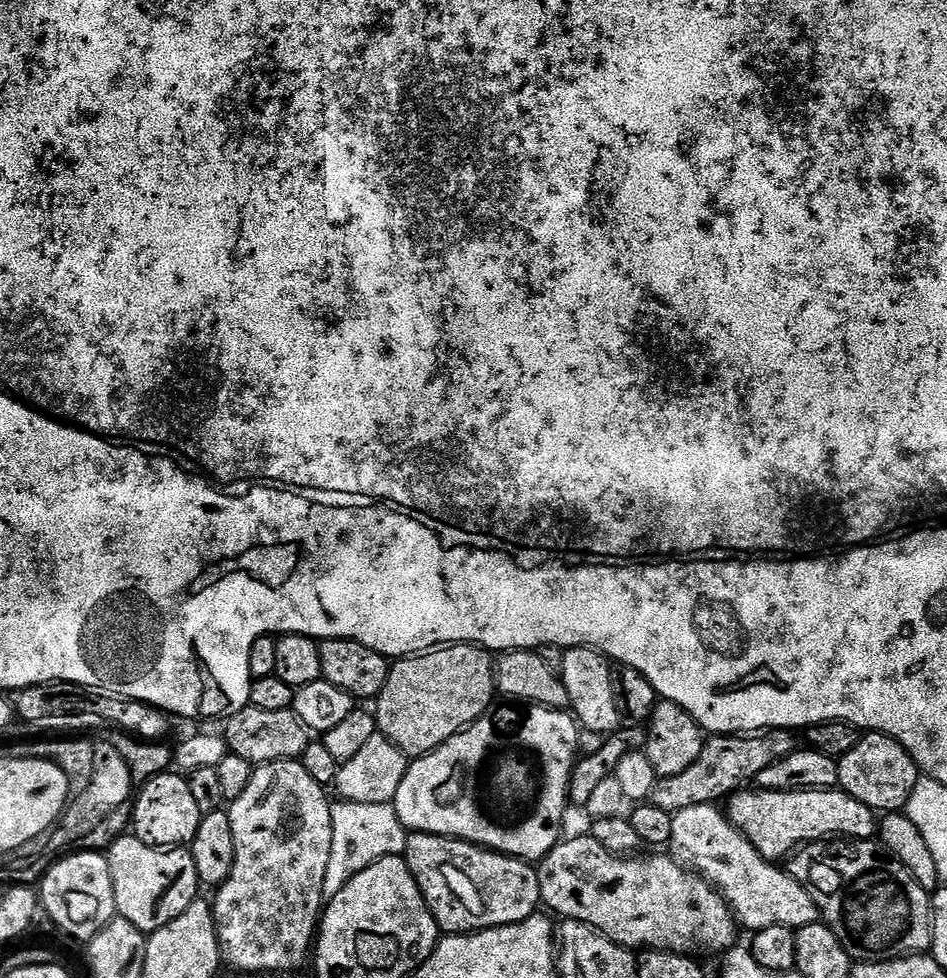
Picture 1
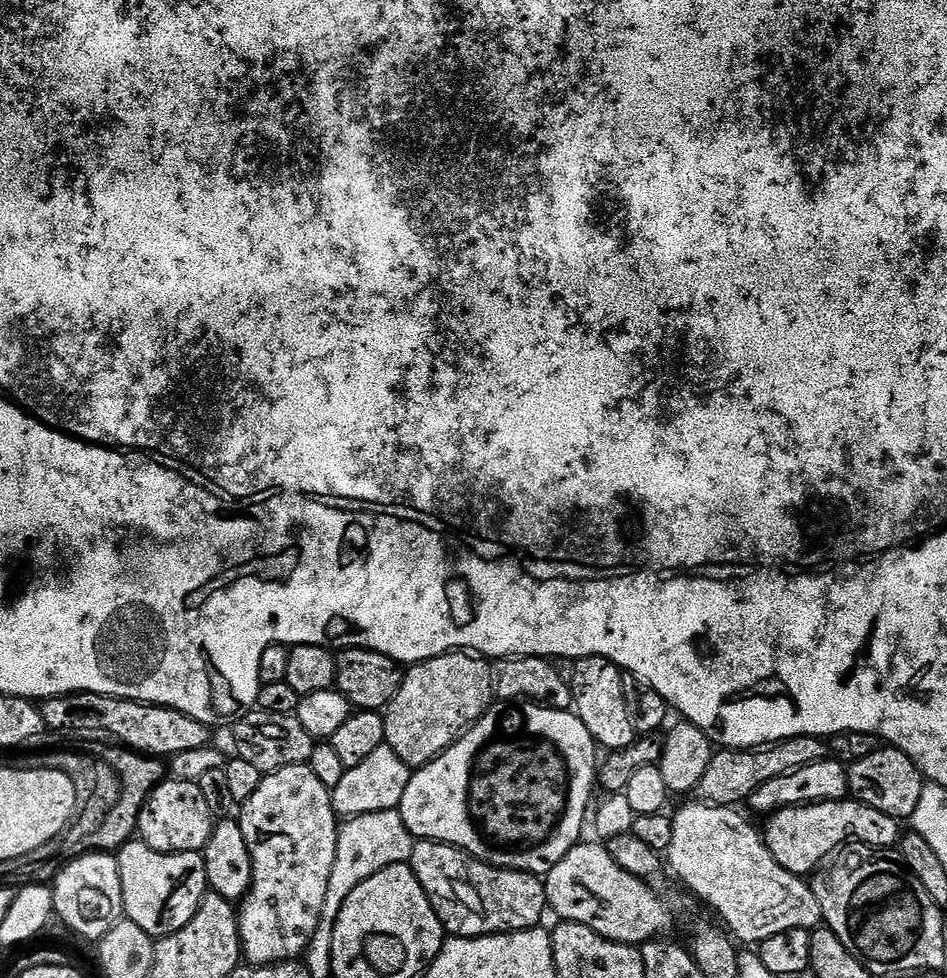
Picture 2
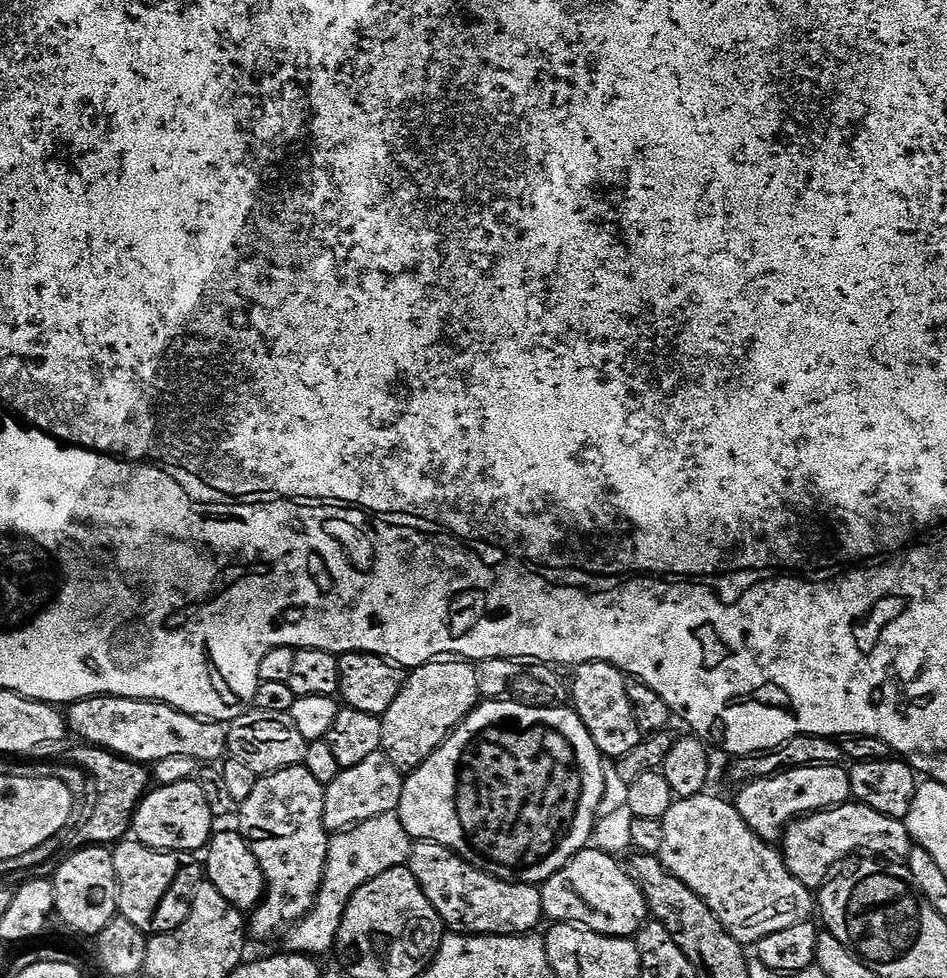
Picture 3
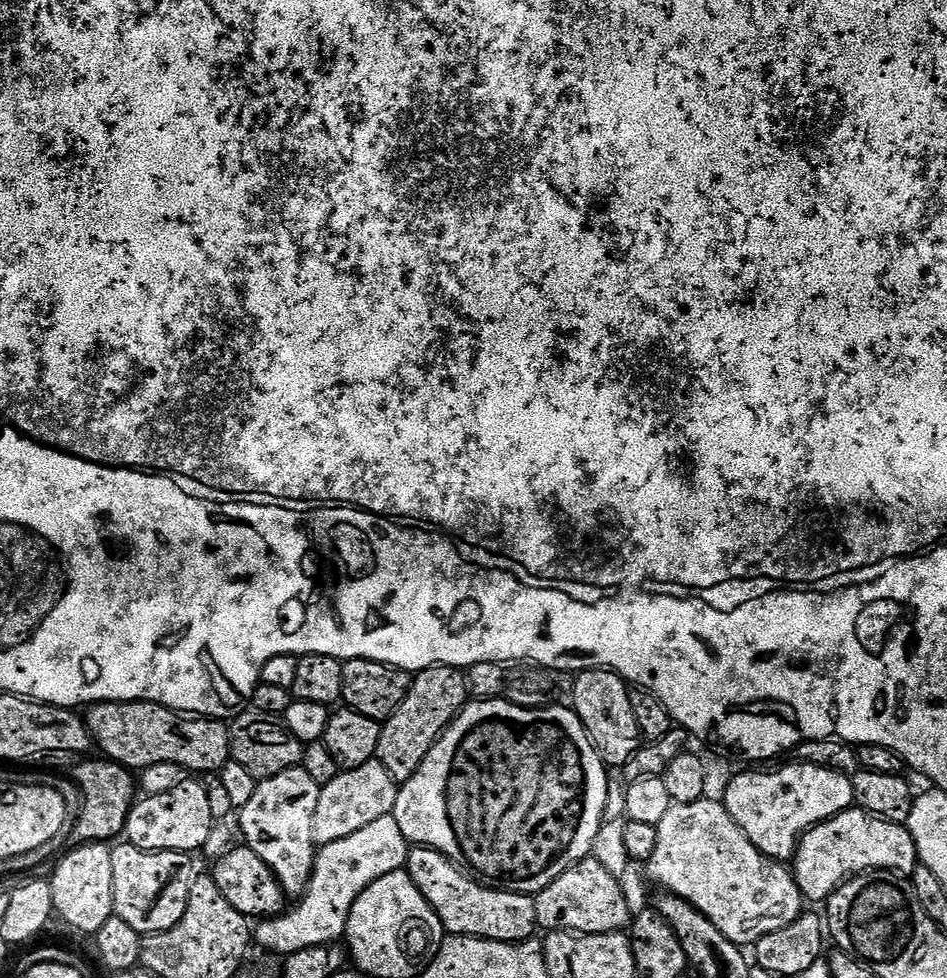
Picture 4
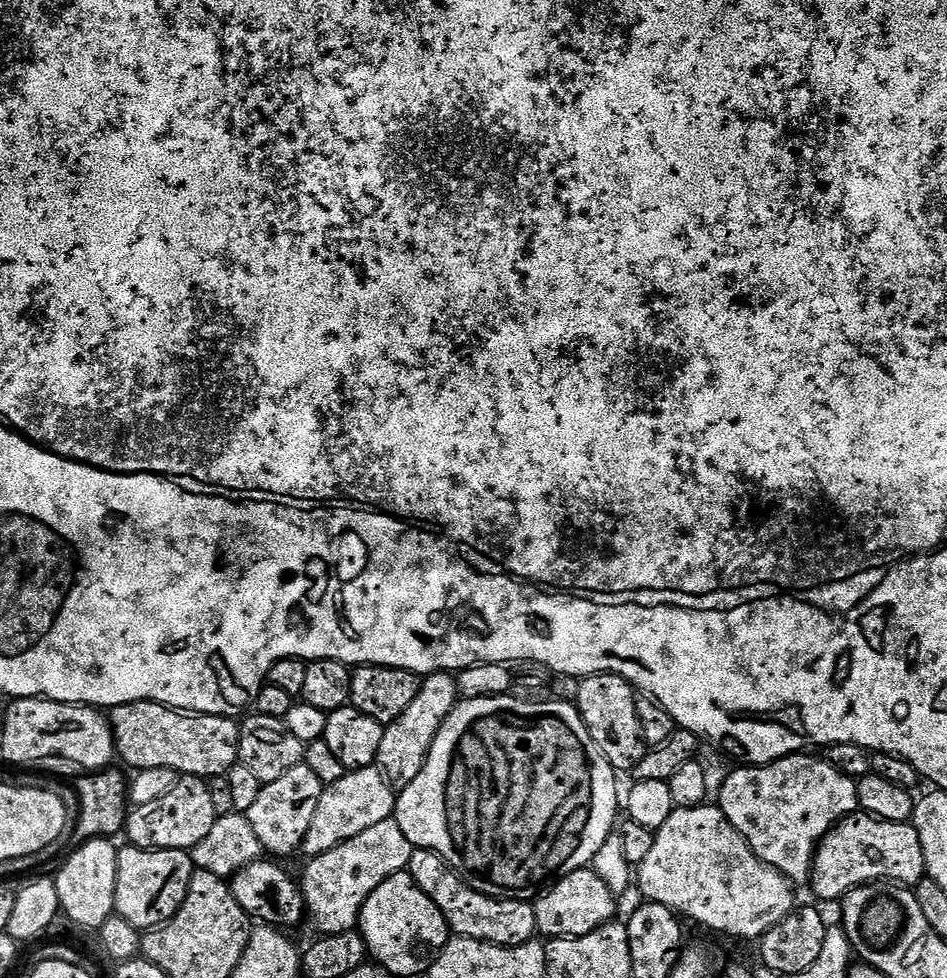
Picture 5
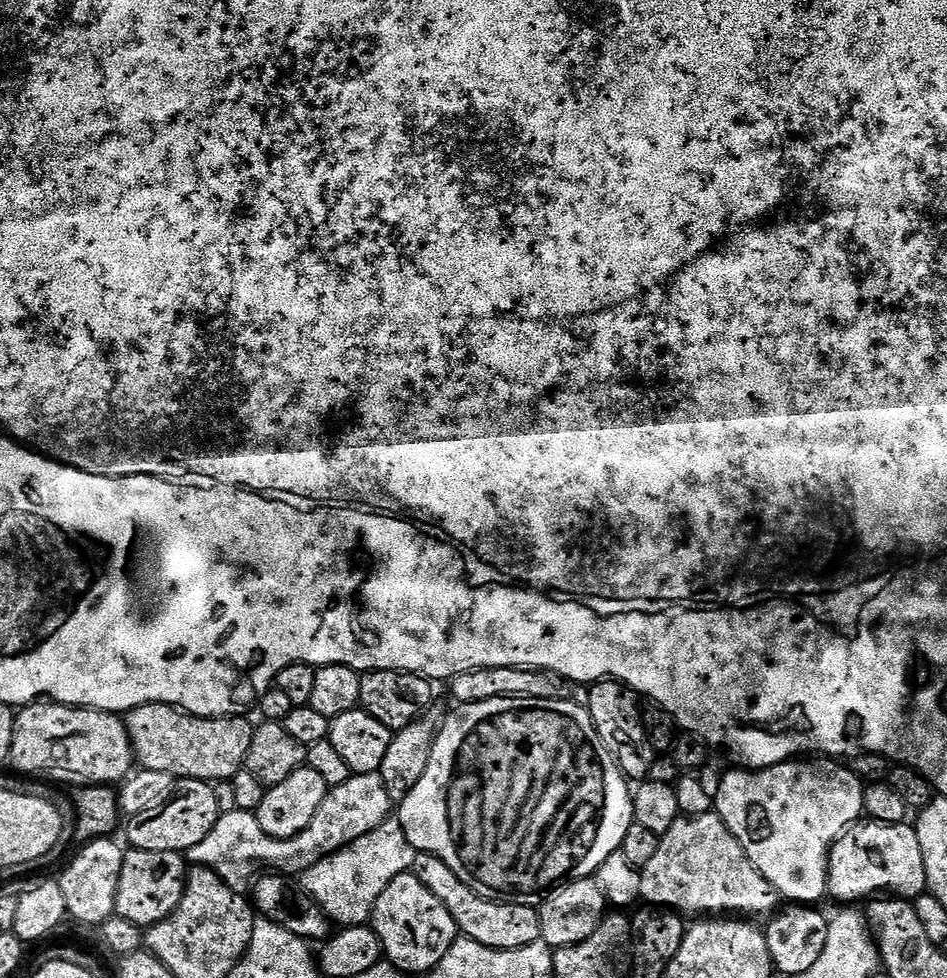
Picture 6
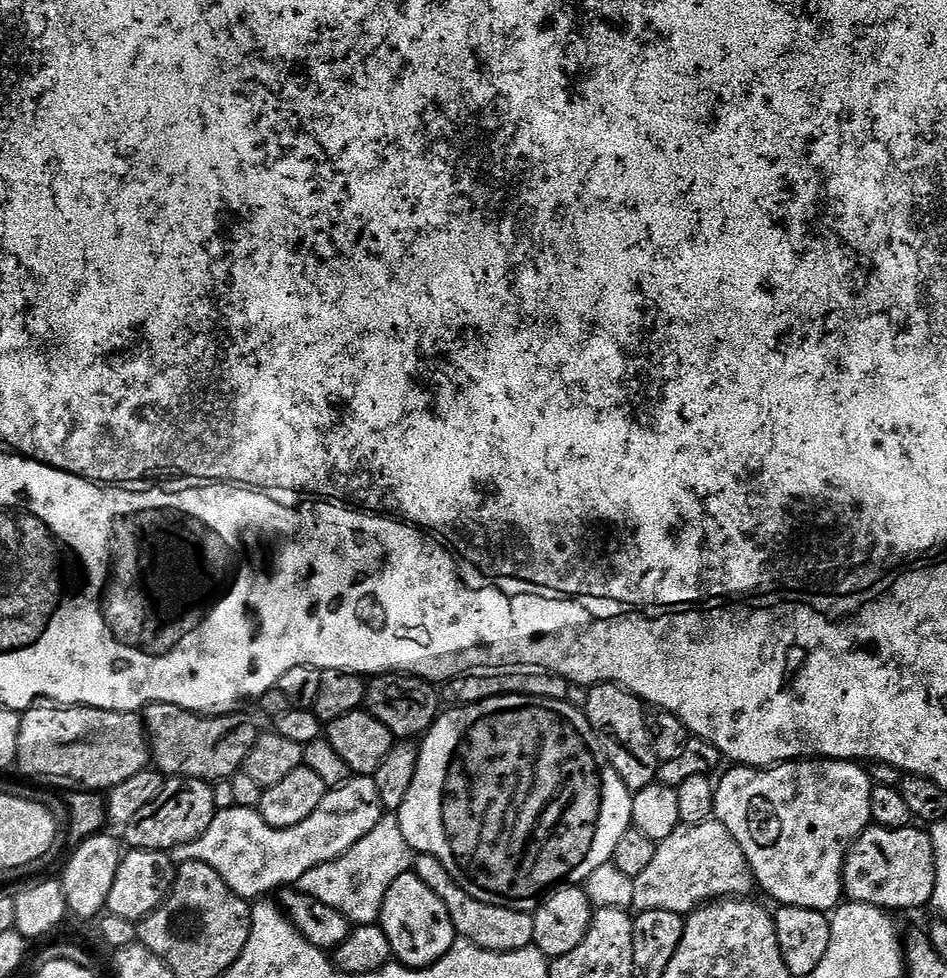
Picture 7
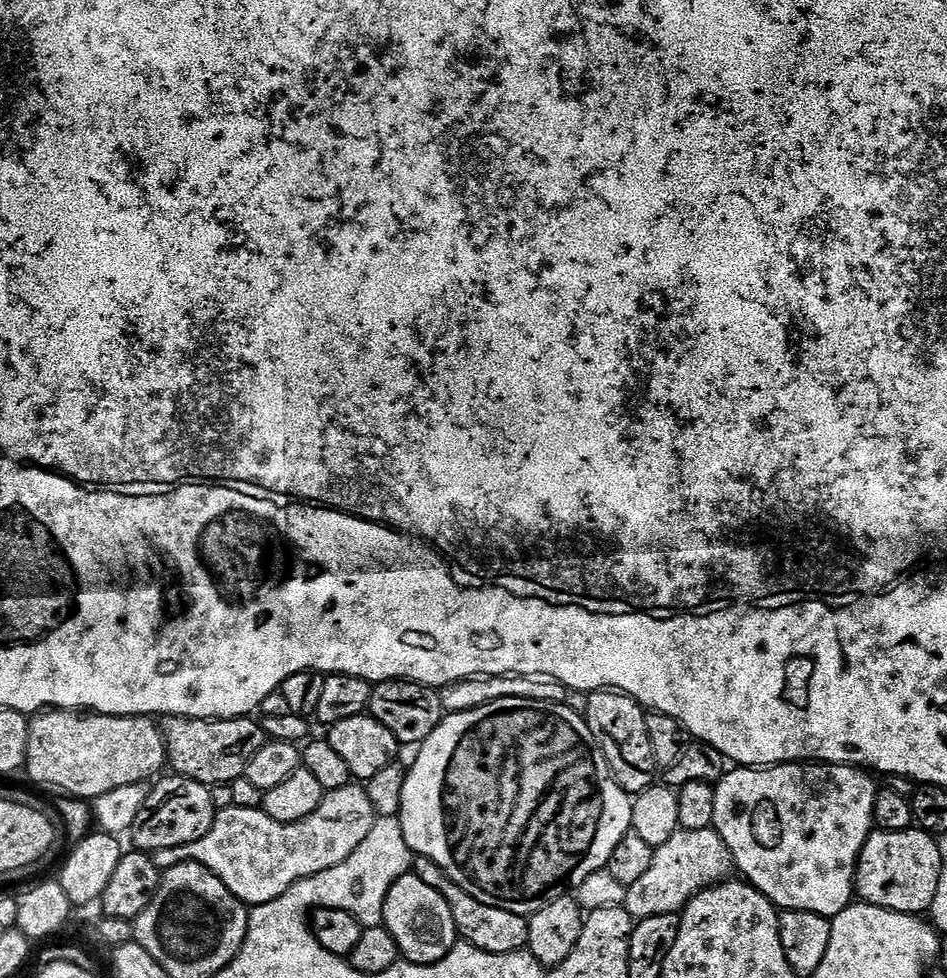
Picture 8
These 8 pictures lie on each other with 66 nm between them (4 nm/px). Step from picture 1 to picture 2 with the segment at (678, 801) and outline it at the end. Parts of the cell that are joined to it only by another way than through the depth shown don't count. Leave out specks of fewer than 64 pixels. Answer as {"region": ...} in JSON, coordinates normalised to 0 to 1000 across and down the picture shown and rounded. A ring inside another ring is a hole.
{"region":[[[853,752],[841,753],[836,757],[816,757],[813,761],[804,761],[801,765],[793,767],[767,765],[753,772],[750,783],[746,783],[746,791],[741,791],[733,810],[740,819],[750,822],[781,824],[796,808],[800,808],[800,804],[827,793],[836,784],[873,776],[875,771],[875,762],[867,754]]]}

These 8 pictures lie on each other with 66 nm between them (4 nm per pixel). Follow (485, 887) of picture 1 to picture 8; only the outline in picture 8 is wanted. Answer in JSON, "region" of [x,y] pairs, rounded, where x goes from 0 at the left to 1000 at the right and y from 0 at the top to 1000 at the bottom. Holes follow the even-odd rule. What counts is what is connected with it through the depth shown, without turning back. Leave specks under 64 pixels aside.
{"region":[[[449,875],[438,876],[437,892],[438,895],[446,898],[446,902],[458,906],[458,910],[463,910],[463,914],[467,914],[467,918],[471,918],[471,922],[479,935],[483,954],[493,964],[522,975],[534,975],[556,970],[559,938],[548,937],[539,930],[530,930],[526,926],[513,926],[513,922],[505,922],[505,918],[492,914],[492,910],[488,910],[488,906],[479,903],[464,885],[454,881],[454,877]]]}

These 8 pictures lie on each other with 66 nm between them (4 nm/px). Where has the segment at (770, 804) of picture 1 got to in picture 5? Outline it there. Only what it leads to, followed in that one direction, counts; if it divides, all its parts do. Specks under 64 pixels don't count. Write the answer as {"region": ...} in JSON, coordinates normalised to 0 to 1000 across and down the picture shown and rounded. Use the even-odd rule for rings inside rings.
{"region":[[[901,832],[887,839],[878,851],[866,859],[862,867],[862,875],[857,879],[857,898],[855,909],[866,920],[890,921],[897,912],[908,908],[911,904],[922,902],[941,902],[951,906],[966,906],[971,900],[977,899],[976,874],[974,861],[969,857],[969,849],[961,840],[945,843],[935,838],[926,838],[916,832]]]}

